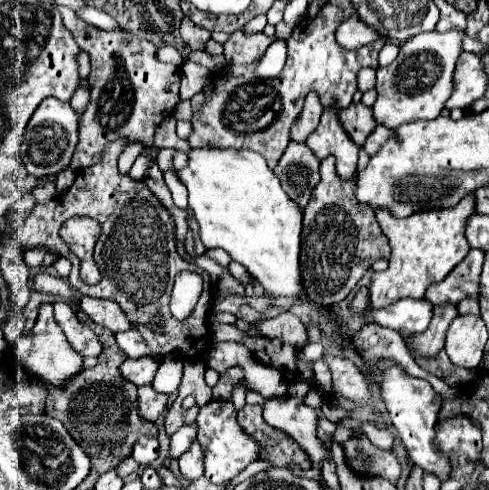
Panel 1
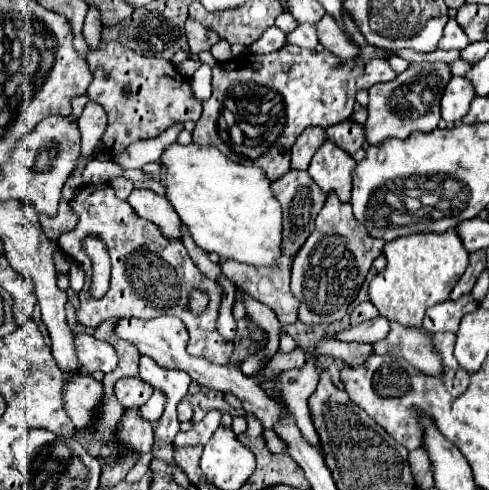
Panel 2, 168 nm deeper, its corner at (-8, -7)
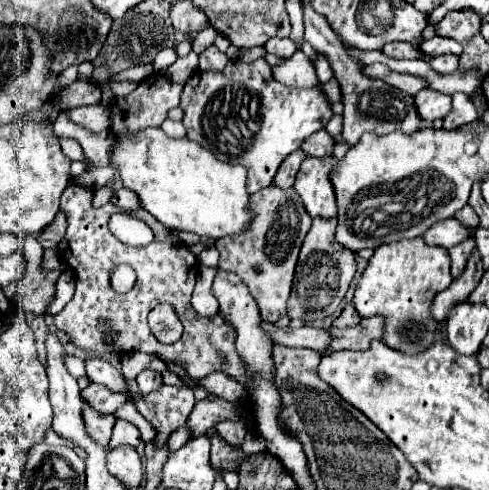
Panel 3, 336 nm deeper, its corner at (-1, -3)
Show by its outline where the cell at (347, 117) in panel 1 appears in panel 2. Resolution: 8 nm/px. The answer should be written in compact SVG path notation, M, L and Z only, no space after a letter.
M352 120L334 124L332 128L326 128L326 134L340 148L344 148L348 154L354 154L356 150L360 150L362 144L366 142L366 130L364 130L364 126L352 122Z

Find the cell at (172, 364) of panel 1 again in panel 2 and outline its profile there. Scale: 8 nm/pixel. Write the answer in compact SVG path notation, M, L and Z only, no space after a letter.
M154 390L154 394L150 396L150 400L140 408L140 414L148 420L158 420L164 412L168 396L162 390Z

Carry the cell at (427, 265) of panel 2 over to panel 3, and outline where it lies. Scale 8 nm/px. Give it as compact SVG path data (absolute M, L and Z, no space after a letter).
M401 240L375 248L369 264L355 288L353 306L361 318L383 316L385 332L381 342L403 354L425 352L437 334L437 320L431 314L431 302L437 292L449 288L453 276L449 272L449 254L445 248L427 246L423 240Z

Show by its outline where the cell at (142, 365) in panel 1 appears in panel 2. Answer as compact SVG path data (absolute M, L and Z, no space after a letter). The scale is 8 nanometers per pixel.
M138 376L120 378L114 388L116 388L116 396L124 408L136 408L136 406L146 404L148 396L152 396L152 392L154 392L154 388L150 384L146 384L144 380L140 380Z

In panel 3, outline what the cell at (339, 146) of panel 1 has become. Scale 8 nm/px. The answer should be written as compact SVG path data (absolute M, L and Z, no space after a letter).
M333 156L305 158L297 172L297 180L293 188L301 196L305 210L311 218L329 220L337 216L333 186L329 184L329 172L333 170L335 162L337 158Z

